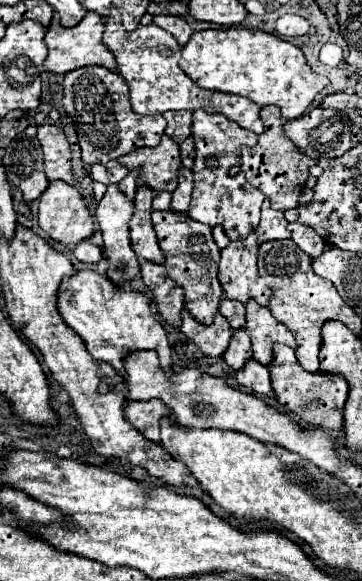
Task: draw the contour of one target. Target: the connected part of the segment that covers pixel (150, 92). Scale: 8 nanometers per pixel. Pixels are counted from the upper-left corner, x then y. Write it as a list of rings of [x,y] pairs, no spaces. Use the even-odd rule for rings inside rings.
[[[156,24],[138,26],[134,32],[126,30],[106,30],[104,32],[106,46],[114,52],[118,72],[124,76],[130,88],[130,102],[136,114],[156,114],[166,110],[206,110],[206,112],[220,112],[230,120],[238,122],[242,128],[258,130],[260,124],[260,106],[256,106],[248,98],[240,98],[236,94],[216,92],[198,88],[178,66],[180,58],[180,44],[172,34],[162,30]]]

